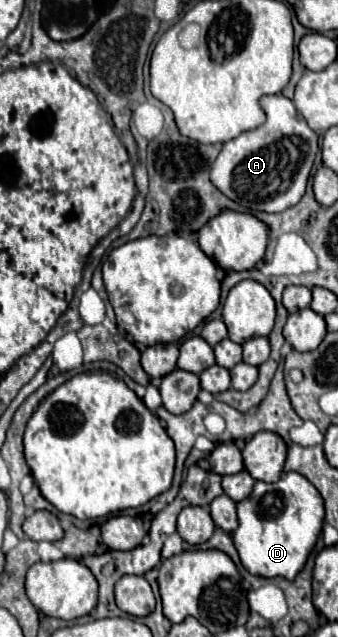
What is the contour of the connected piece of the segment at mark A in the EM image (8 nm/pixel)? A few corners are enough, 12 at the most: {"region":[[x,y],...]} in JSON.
{"region":[[283,94],[223,144],[211,182],[251,212],[303,198],[319,142]]}

